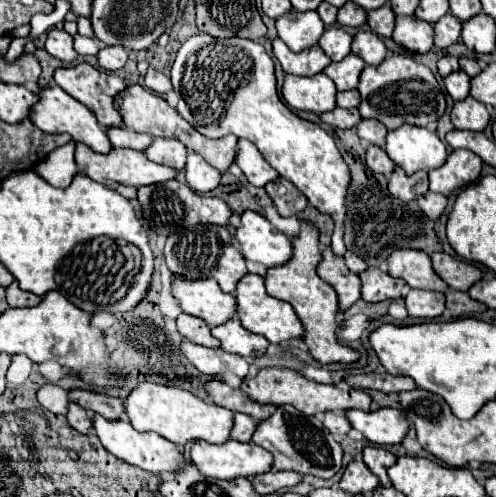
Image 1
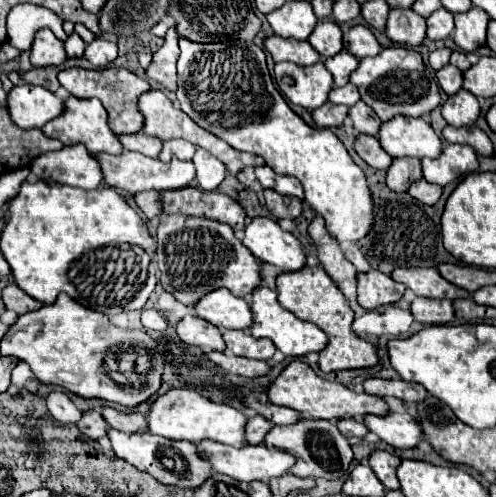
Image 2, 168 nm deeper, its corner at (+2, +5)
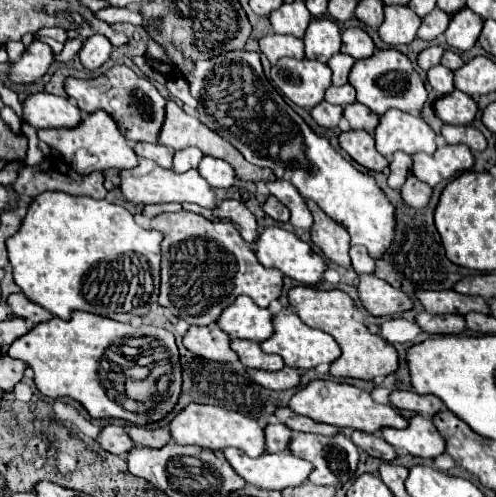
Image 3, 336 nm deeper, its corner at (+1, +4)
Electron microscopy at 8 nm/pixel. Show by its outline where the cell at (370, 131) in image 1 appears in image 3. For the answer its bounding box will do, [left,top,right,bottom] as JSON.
[344,103,378,133]

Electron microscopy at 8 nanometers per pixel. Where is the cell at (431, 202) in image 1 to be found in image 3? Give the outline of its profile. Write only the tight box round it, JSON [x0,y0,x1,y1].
[402,175,432,209]

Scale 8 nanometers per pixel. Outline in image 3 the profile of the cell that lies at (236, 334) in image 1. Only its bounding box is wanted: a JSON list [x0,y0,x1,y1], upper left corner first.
[232,339,284,371]

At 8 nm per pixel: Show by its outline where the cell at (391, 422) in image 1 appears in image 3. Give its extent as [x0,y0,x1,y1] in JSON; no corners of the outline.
[380,415,446,459]

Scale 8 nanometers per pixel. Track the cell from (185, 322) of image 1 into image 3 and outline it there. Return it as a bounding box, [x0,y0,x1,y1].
[184,327,238,363]

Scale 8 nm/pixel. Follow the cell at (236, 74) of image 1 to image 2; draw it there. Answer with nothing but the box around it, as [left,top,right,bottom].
[177,38,373,242]

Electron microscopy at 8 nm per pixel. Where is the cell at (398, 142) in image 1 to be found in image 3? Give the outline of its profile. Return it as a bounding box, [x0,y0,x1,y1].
[374,109,436,159]

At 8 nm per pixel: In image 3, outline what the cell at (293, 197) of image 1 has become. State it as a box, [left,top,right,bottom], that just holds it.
[264,195,290,223]

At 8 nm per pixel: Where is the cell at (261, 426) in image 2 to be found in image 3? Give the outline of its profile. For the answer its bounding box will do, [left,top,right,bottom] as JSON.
[266,423,292,453]

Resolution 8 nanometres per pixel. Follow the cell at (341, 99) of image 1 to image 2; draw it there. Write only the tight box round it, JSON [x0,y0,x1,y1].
[329,82,359,106]

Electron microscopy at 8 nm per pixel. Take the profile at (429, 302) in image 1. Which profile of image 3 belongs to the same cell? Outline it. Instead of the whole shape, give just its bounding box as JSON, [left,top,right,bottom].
[416,311,466,335]

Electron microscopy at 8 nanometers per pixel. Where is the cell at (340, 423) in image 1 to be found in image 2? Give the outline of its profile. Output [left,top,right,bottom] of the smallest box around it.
[337,418,367,438]

